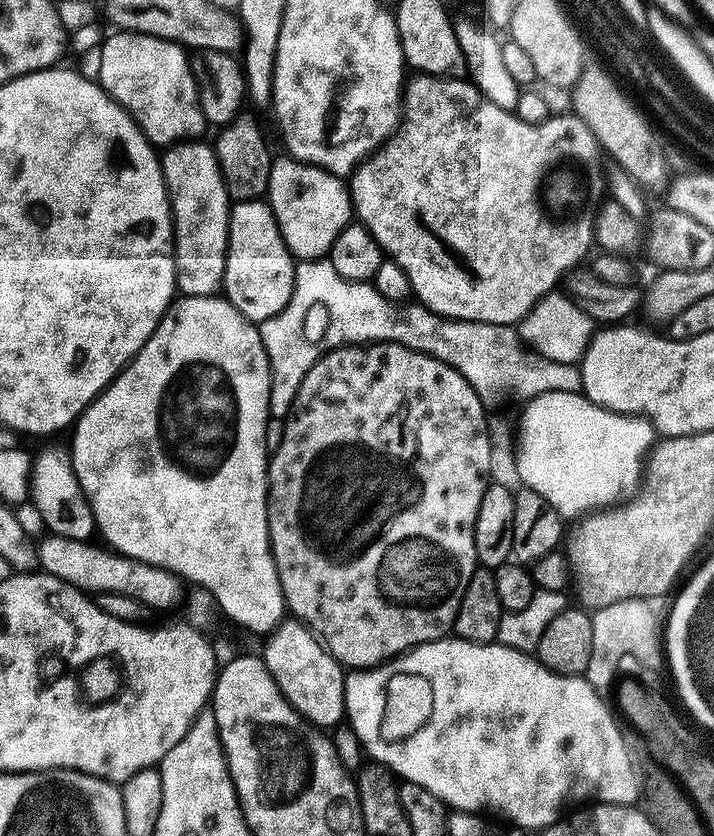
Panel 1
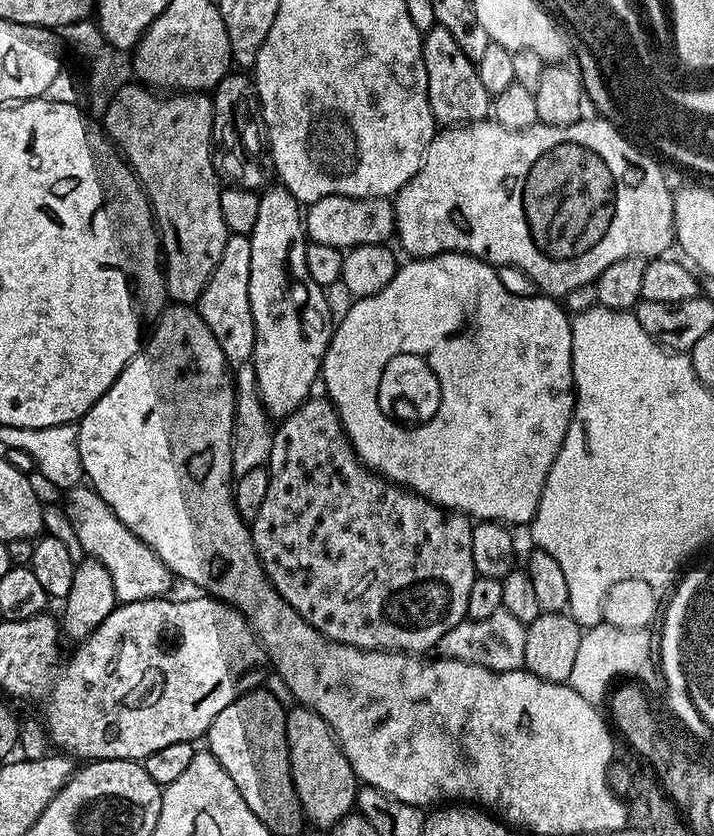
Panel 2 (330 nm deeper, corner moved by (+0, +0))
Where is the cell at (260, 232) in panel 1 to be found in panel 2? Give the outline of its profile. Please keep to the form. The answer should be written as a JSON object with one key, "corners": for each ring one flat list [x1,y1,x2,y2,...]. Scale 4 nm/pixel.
{"corners":[[229,235,226,246,222,246,222,258,214,266,212,277,204,287,198,301,202,322,210,326,214,342,222,346,225,361,239,366,251,361,254,350,254,318,250,314,250,242,246,236]]}

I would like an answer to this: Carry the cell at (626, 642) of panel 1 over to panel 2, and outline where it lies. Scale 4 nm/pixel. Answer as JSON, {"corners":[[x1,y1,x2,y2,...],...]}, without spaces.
{"corners":[[603,622,589,627,578,642,574,670,570,670,570,678,567,683,578,694,582,694,582,698,586,698,586,702,597,706,603,705,603,700,605,703,606,697,613,687,612,679,615,676,636,678,632,676,644,676,651,670,652,654,654,658,654,638,652,642,650,633,648,628,618,630,618,626,610,626]]}

